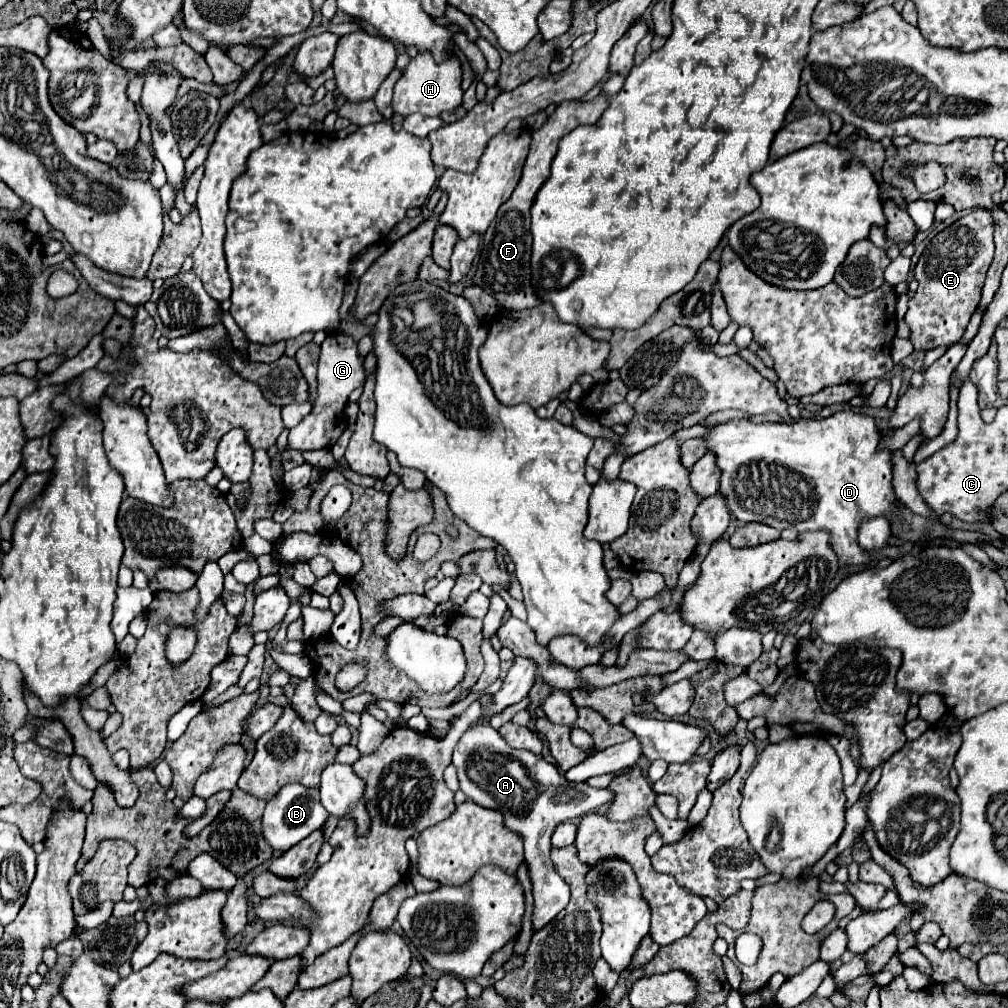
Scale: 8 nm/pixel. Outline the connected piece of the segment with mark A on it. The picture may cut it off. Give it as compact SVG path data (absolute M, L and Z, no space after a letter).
M490 725L470 727L454 747L452 763L458 769L460 789L466 793L466 797L482 807L502 811L506 827L524 837L524 853L534 893L532 927L542 929L568 905L570 899L570 889L554 871L550 861L552 831L558 823L606 805L612 799L612 793L606 789L602 791L588 787L586 783L570 783L552 763L544 761L532 751L514 751Z

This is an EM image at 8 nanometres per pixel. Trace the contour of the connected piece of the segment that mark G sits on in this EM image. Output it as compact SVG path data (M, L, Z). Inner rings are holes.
M336 331L326 337L322 343L322 353L320 353L320 365L318 365L318 399L314 403L314 409L310 415L306 415L296 427L290 429L288 435L288 445L290 449L298 451L312 451L312 449L324 449L332 447L336 439L342 435L346 429L346 417L344 417L344 407L348 401L348 395L364 385L364 357L358 353L358 343L350 337L344 335L342 331Z

